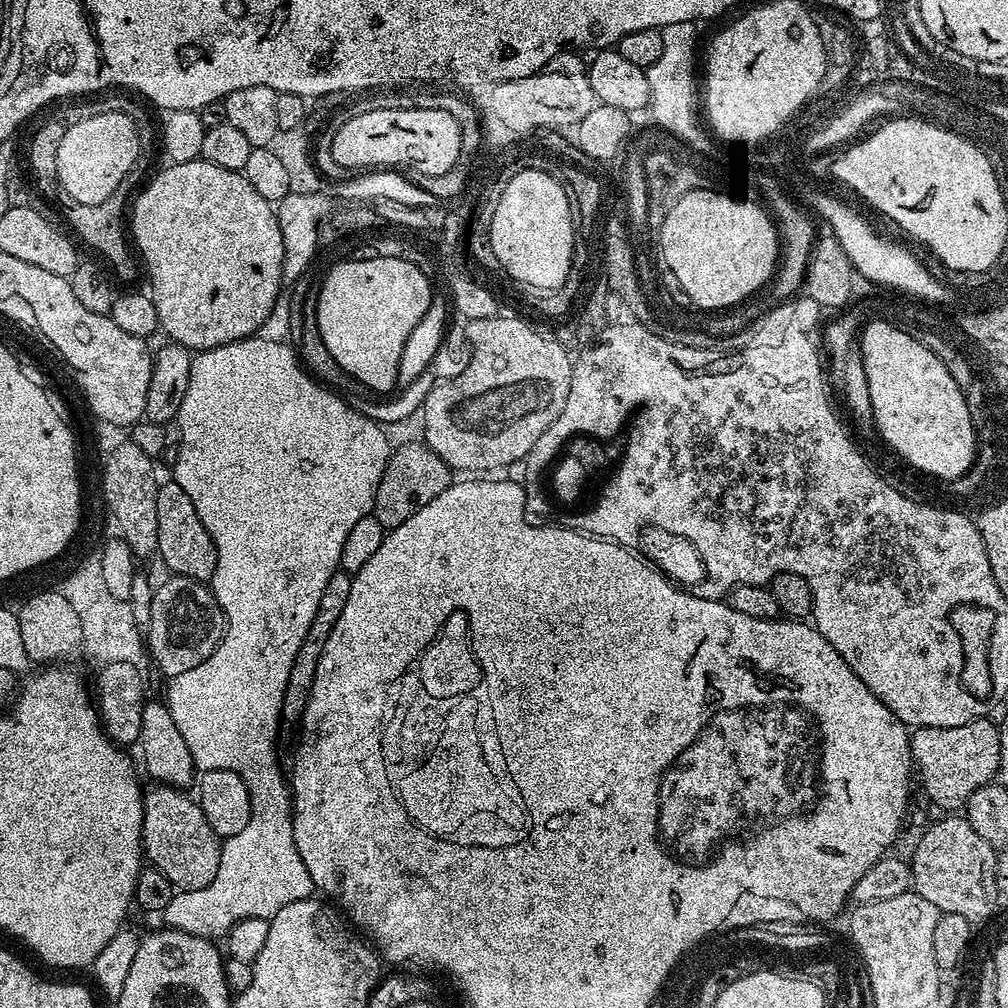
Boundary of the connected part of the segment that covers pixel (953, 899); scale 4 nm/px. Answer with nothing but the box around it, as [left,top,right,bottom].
[910,814,1002,922]

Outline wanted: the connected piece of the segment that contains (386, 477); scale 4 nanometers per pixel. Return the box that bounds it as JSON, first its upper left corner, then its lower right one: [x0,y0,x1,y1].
[371,442,454,530]

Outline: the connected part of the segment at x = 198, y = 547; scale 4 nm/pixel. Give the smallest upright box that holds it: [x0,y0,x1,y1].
[157,478,218,582]

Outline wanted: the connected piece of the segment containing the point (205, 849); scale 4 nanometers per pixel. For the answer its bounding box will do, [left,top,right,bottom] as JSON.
[144,786,222,892]

